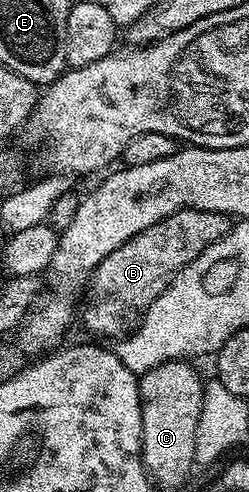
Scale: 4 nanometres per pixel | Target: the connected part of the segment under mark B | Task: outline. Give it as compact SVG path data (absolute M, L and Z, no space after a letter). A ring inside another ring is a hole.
M184 208L155 222L155 226L147 226L147 230L123 242L119 250L111 250L111 254L99 262L79 312L80 323L82 320L86 330L97 336L128 336L137 329L138 321L151 306L151 302L155 302L155 298L167 290L169 283L187 265L195 262L203 250L207 250L207 246L219 242L219 238L227 235L230 227L230 217L194 208Z

